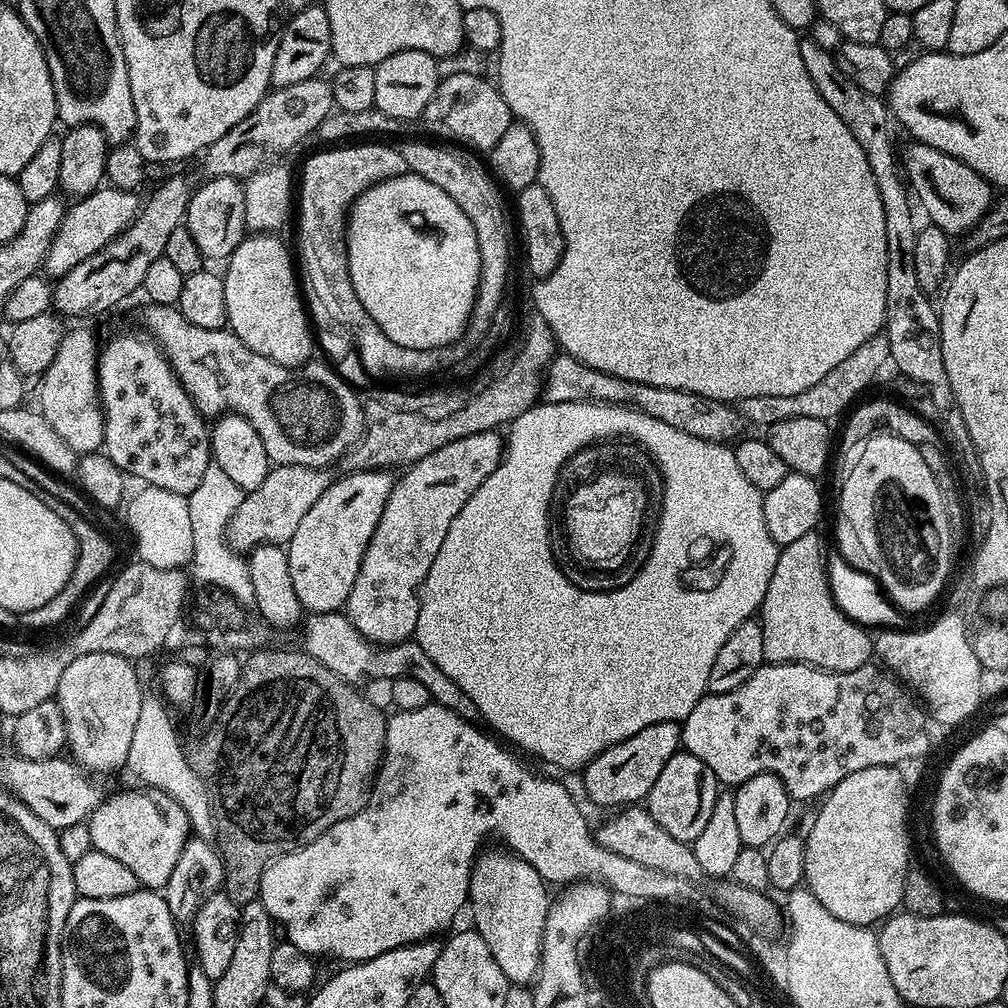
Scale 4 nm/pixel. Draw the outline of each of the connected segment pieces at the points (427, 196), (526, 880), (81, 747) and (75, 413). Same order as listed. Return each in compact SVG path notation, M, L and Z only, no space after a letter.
M405 171L403 175L394 174L389 180L379 180L377 184L372 184L351 206L346 225L350 282L354 286L354 294L358 294L358 302L362 302L366 314L370 314L370 318L374 318L374 322L378 322L378 326L382 330L382 334L386 334L386 338L391 338L393 342L398 342L398 346L406 346L410 350L447 348L449 344L455 344L463 337L464 329L468 326L468 319L472 317L472 308L476 305L478 238L474 234L474 230L468 227L466 214L462 214L458 202L454 202L454 198L450 198L450 194L445 194L440 187L434 186L434 182L426 182L426 178L416 176L410 171Z
M496 846L493 852L484 850L477 855L472 875L466 885L466 900L472 904L474 931L490 946L494 962L502 966L509 985L533 983L540 969L540 947L550 907L549 885L522 857L503 847Z
M95 652L74 657L58 678L54 699L64 719L66 748L72 751L71 759L89 774L112 772L127 765L138 714L146 702L136 668L124 656Z
M76 328L65 331L62 342L58 346L58 354L54 362L44 371L40 384L40 404L38 411L44 415L46 422L54 426L54 430L78 454L101 451L104 442L104 412L100 408L100 387L96 381L96 362L98 359L98 340L88 328Z

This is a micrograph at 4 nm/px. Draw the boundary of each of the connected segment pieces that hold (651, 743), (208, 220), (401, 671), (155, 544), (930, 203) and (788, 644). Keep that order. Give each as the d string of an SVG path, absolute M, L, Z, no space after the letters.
M674 720L654 722L654 726L646 726L646 730L638 730L638 734L597 754L582 769L585 794L598 807L612 808L608 810L639 805L650 794L650 786L654 786L658 774L662 774L662 766L670 762L673 754L681 751L680 729L681 725Z
M214 176L203 181L201 188L197 187L192 193L188 203L188 212L184 216L184 224L190 230L194 238L194 246L203 254L205 261L227 261L236 247L244 241L248 223L246 222L246 198L244 197L244 185L233 176Z
M343 611L305 615L302 620L303 628L303 652L322 666L326 666L326 670L330 670L340 679L347 680L349 684L360 686L367 676L372 680L386 679L388 682L396 678L414 678L422 682L422 686L426 686L435 703L454 710L454 714L467 720L480 720L480 711L474 706L474 702L470 702L470 698L466 698L466 690L462 690L458 682L446 678L446 674L442 674L438 666L434 666L430 654L426 654L426 650L422 650L422 646L416 643L415 639L409 638L401 644L387 646L372 644L362 634L358 634L358 630L348 621Z
M145 485L127 501L126 520L134 534L139 561L158 569L185 567L192 561L194 541L187 497L162 487Z
M908 142L904 149L899 149L898 161L911 195L916 200L920 199L925 214L932 219L929 220L931 227L941 228L942 231L948 233L949 237L960 238L971 232L976 227L976 223L992 207L993 185L974 170L970 170L970 166L966 166L966 162L962 162L934 146Z
M819 531L802 534L802 538L781 547L774 574L770 574L770 586L766 586L766 598L758 613L764 658L770 664L811 664L828 672L858 670L863 664L869 663L874 652L874 640L838 607L832 597L831 582L828 581L828 553L820 535Z

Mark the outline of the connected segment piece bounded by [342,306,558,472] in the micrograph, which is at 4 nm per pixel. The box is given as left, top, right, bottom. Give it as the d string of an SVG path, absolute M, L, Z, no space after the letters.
M525 306L521 312L519 309L518 327L515 329L514 338L497 348L500 349L492 360L492 373L481 378L480 388L432 388L429 392L376 392L369 400L365 399L363 406L366 431L360 437L360 443L344 453L342 464L345 464L345 469L348 472L396 470L401 466L416 464L422 458L426 458L426 454L434 454L434 450L442 450L442 446L458 438L503 429L503 424L504 427L511 425L512 421L526 414L526 410L530 410L541 399L546 369L558 352L556 335L546 326L542 314L538 314L531 306Z

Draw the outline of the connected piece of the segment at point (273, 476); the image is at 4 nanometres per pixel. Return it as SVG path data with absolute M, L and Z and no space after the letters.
M277 464L269 467L266 478L258 490L243 497L230 518L226 535L228 545L238 554L247 554L259 544L287 545L288 539L298 530L298 522L306 518L306 510L322 498L322 494L332 485L333 473L328 468L311 468L310 466L290 466Z

